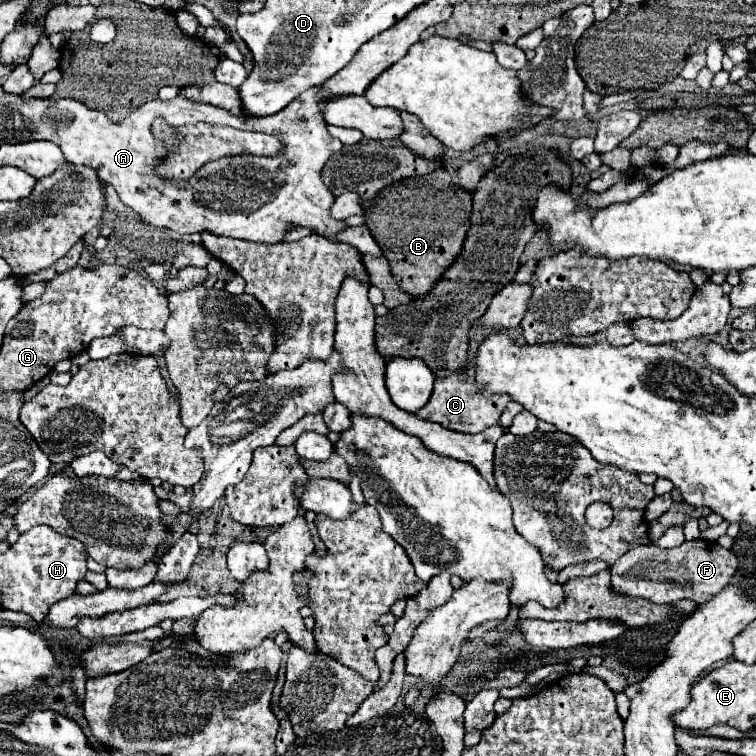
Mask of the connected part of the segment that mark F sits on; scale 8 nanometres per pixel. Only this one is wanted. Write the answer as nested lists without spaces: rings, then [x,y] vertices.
[[[686,540],[676,548],[660,548],[654,544],[636,546],[628,550],[614,566],[612,572],[612,586],[616,592],[648,598],[656,604],[678,602],[684,598],[694,600],[696,604],[706,602],[712,594],[716,594],[726,582],[734,576],[738,568],[736,556],[722,548],[718,542],[712,540]]]

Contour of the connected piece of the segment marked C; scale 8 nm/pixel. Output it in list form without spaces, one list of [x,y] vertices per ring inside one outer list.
[[[466,370],[466,374],[448,374],[446,378],[436,378],[430,400],[416,414],[424,420],[442,424],[444,428],[476,434],[476,432],[482,432],[486,428],[498,424],[500,414],[508,402],[510,402],[510,398],[506,398],[506,394],[494,396],[494,398],[482,396],[478,390],[478,384],[474,382],[474,370]]]

